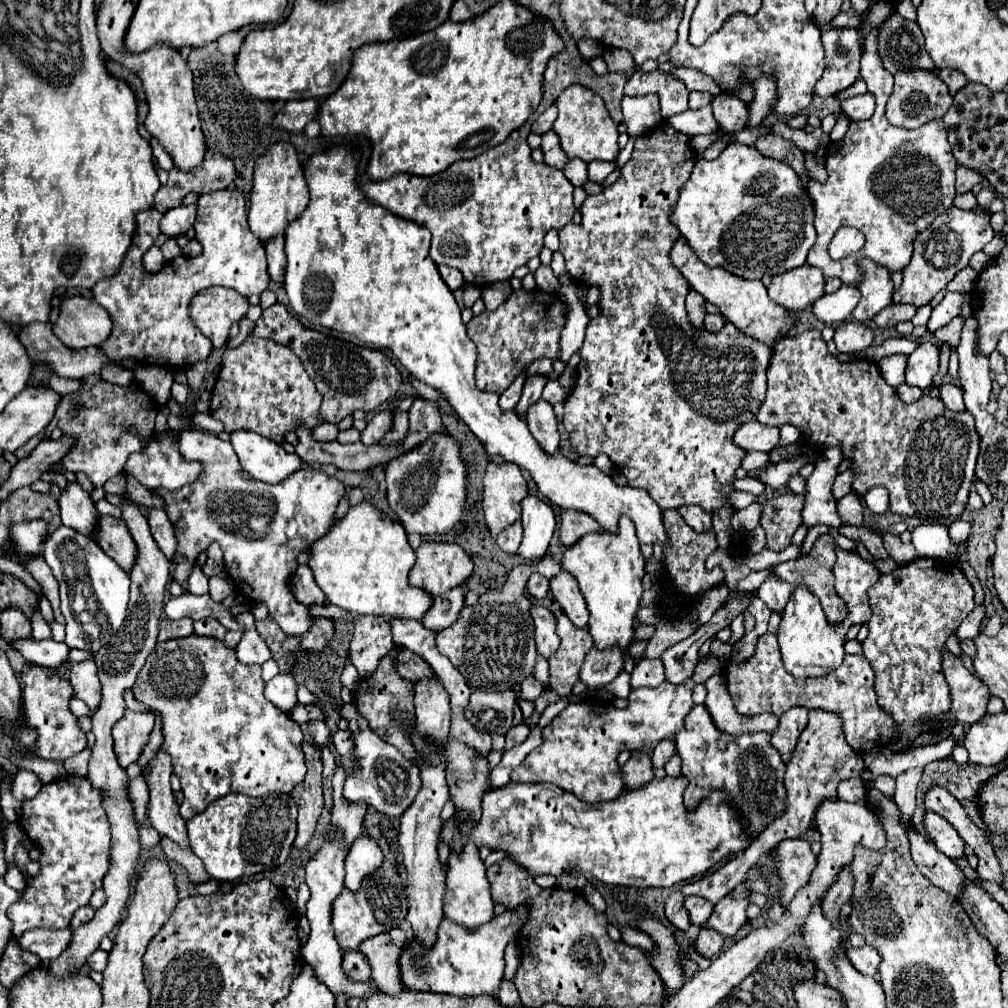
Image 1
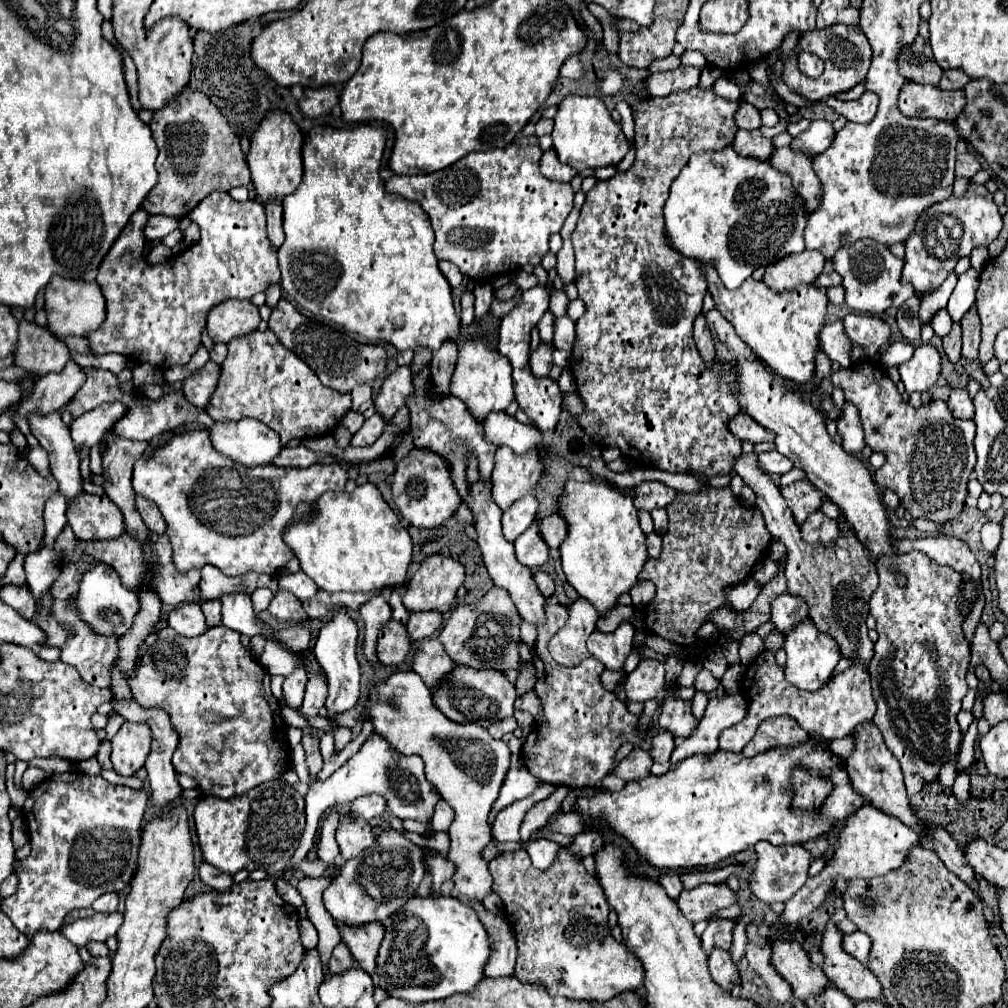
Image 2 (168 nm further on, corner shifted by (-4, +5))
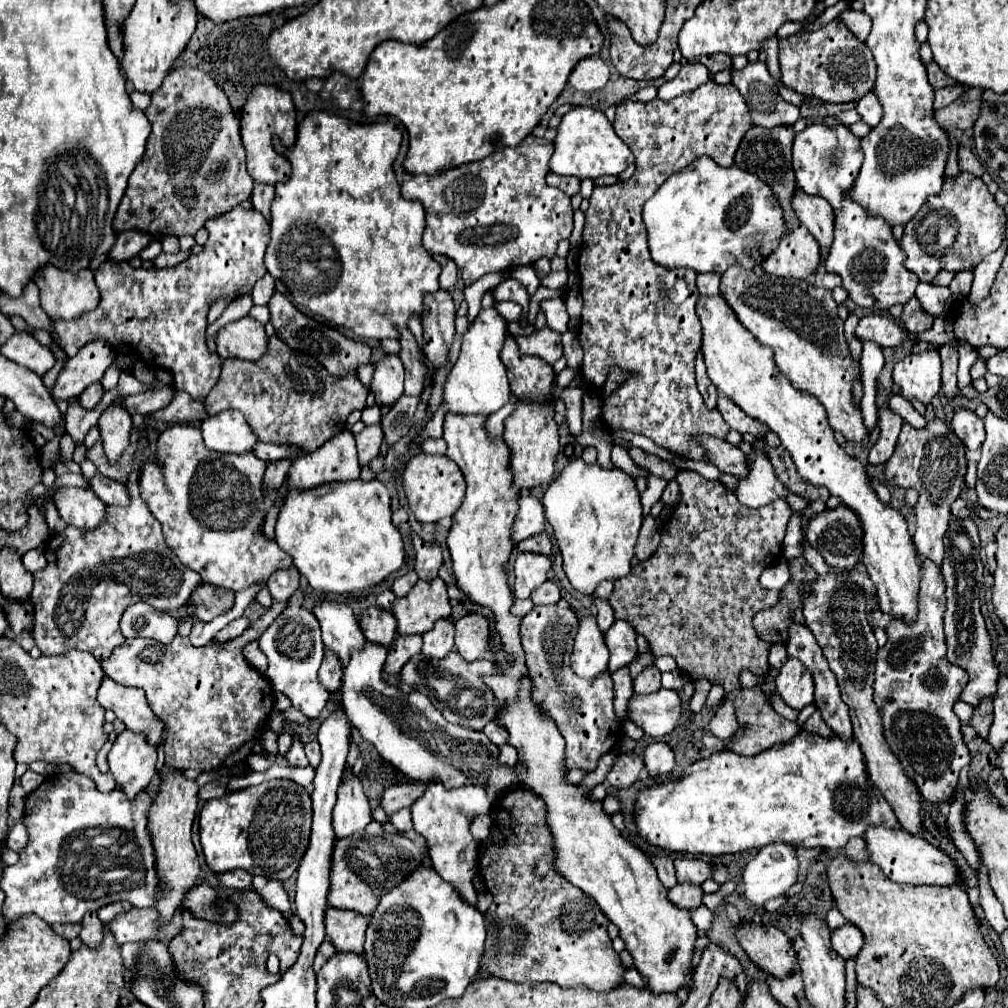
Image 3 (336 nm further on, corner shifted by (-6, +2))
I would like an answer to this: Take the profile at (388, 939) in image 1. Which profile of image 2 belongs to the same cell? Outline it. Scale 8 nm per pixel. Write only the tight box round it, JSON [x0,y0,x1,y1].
[339,924,385,974]

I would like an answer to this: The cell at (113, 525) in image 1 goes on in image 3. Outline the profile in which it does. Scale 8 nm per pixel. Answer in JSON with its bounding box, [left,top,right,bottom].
[51,487,105,527]

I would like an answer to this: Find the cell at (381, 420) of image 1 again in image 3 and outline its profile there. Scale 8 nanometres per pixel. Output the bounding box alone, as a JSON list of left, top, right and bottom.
[355,425,383,467]

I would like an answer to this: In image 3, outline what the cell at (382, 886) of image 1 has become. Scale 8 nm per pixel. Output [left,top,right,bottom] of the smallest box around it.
[327,821,425,917]

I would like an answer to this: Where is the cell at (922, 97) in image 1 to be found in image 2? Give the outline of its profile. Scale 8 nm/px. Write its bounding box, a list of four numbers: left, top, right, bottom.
[899,80,965,120]

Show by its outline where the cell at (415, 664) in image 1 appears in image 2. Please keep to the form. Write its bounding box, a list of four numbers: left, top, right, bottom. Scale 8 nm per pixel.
[377,620,411,666]

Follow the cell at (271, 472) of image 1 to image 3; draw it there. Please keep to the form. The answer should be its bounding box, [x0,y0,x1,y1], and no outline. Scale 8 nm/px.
[201,409,259,453]

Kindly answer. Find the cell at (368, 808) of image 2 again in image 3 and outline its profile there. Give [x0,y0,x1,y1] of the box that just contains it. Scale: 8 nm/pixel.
[381,781,427,813]

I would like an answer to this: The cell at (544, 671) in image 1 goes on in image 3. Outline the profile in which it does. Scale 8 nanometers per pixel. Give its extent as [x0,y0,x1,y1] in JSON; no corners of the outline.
[511,598,533,617]

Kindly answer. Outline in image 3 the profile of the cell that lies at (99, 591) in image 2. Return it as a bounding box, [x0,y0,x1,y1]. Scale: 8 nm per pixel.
[121,603,179,645]

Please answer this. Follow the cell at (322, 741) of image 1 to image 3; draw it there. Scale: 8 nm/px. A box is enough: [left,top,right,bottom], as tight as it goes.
[319,651,343,689]

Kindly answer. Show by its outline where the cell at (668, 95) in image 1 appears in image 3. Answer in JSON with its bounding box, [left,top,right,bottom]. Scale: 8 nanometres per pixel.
[659,63,709,101]

